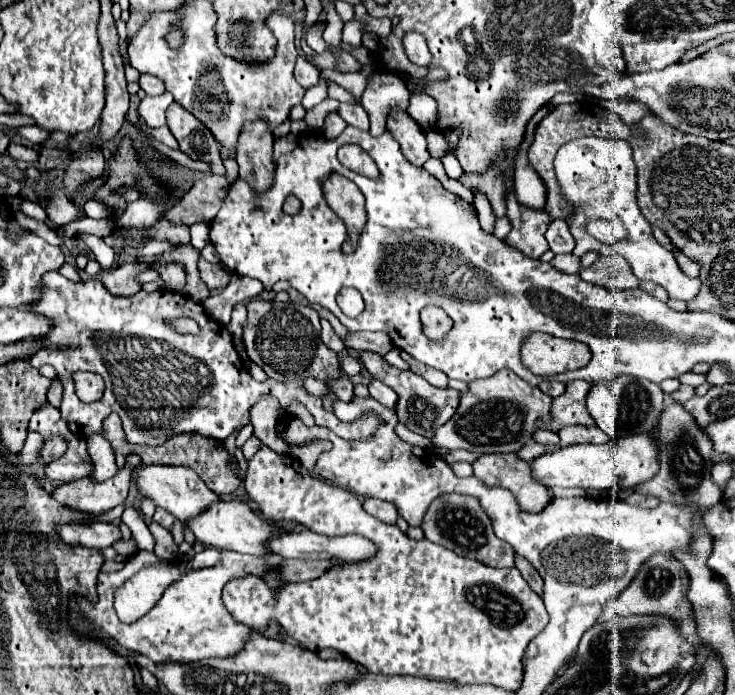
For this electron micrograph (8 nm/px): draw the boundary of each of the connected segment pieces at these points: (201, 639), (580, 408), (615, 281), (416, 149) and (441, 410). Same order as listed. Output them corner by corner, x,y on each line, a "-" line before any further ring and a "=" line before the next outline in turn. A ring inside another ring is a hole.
230,550
220,552
220,560
210,566
202,568
190,574
184,574
180,582
172,584
140,622
136,624
124,624
116,618
116,610
112,608
112,596
114,590
132,576
132,570
140,570
144,564
154,564
158,562
154,552
136,552
126,560
126,566
120,572
114,574
100,574
98,576
98,602
80,602
80,610
84,610
84,616
94,622
96,628
102,630
102,634
120,646
124,646
130,652
138,652
148,656
154,664
168,664
168,662
178,662
178,664
192,664
192,662
208,662
212,658
226,658
238,654
246,642
252,638
256,632
254,628
248,628
248,624
242,624
230,616
222,602
222,588
236,578
244,578
248,574
264,578
270,572
276,572
278,568
266,562
264,558
248,556
248,554
238,554
=
574,380
574,382
566,384
566,392
552,400
552,408
550,408
552,420
540,422
538,428
558,432
560,428
570,426
570,424
594,426
594,420
586,410
586,396
588,396
590,388
592,388
592,384
588,384
586,380
=
620,254
598,258
590,268
580,272
580,278
588,284
606,286
616,292
638,288
638,284
640,284
636,280
636,276
632,276
632,270
628,268
626,260
=
390,112
388,130
394,136
394,140
400,144
400,150
406,156
406,160
422,168
430,156
428,156
426,138
420,126
406,112
=
360,352
358,356
360,356
362,364
366,366
366,370
368,370
374,378
382,380
384,384
388,384
388,386
392,386
392,388
396,390
396,394
400,396
398,408
396,408
398,420
400,420
406,428
410,428
412,432
416,432
416,434
420,434
420,436
426,436
426,438
432,438
432,436
436,434
436,428
434,428
434,426
442,426
442,424
456,412
458,400
460,400
460,392
456,392
456,390
452,390
452,388
446,388
446,390
436,388
436,386
428,384
422,376
416,376
416,374
410,372
410,370
402,372
402,370
398,370
398,368
392,368
380,354

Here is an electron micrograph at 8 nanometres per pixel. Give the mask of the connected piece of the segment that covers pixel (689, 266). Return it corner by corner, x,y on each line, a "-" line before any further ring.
674,248
674,256
676,256
676,262
678,262
678,266
680,266
680,270
682,270
684,274
688,274
688,276
692,276
692,278
698,276
698,272
700,272
700,264
698,264
698,262
690,260
684,252
680,252
680,250
676,250
676,248

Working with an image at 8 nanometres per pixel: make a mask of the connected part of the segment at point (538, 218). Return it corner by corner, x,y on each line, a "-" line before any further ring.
508,188
506,196
506,216
512,224
510,234
504,238
508,246
520,250
528,258
540,258
548,250
548,242
544,238
552,218
546,210
532,210
518,204
514,188

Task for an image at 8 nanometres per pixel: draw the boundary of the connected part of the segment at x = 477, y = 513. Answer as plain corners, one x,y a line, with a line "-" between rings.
454,492
438,496
428,506
428,512
424,514
420,528
424,530
426,540
452,550
458,556
466,556
466,558
478,560
478,562
482,562
486,566
494,566
494,568
506,568
506,566
514,564
512,546
506,544
504,540
496,538
490,518
480,508
480,502
474,496
454,494

